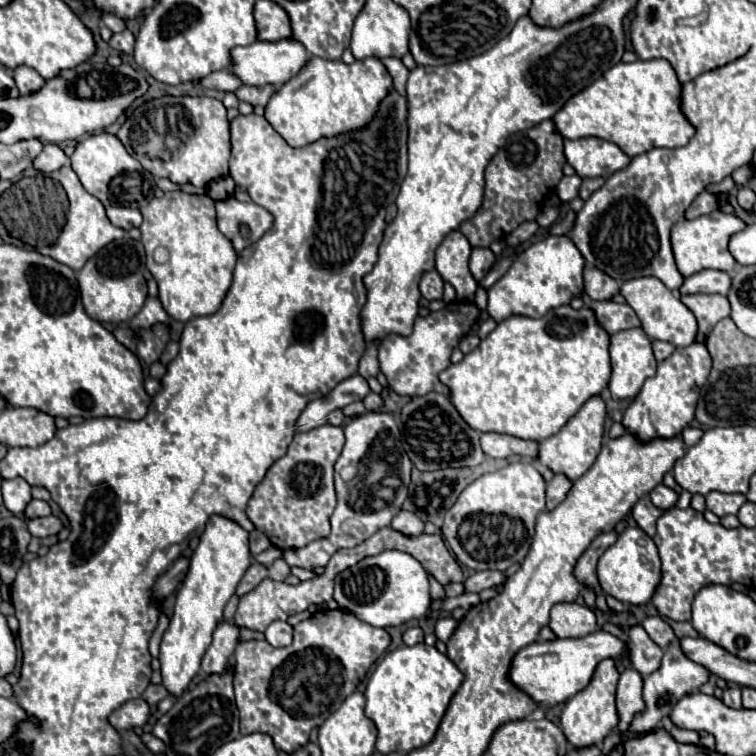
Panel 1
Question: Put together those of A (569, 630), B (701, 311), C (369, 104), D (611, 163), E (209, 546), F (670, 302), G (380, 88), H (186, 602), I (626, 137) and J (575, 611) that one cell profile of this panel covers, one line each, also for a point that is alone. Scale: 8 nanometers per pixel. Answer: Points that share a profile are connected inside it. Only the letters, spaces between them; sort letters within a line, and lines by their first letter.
A J
B
C G
D
E H
F
I

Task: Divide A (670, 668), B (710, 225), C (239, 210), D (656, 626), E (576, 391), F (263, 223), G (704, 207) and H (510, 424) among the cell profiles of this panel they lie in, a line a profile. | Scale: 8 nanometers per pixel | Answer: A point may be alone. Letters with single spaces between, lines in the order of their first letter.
A
B
C F
D
E H
G

